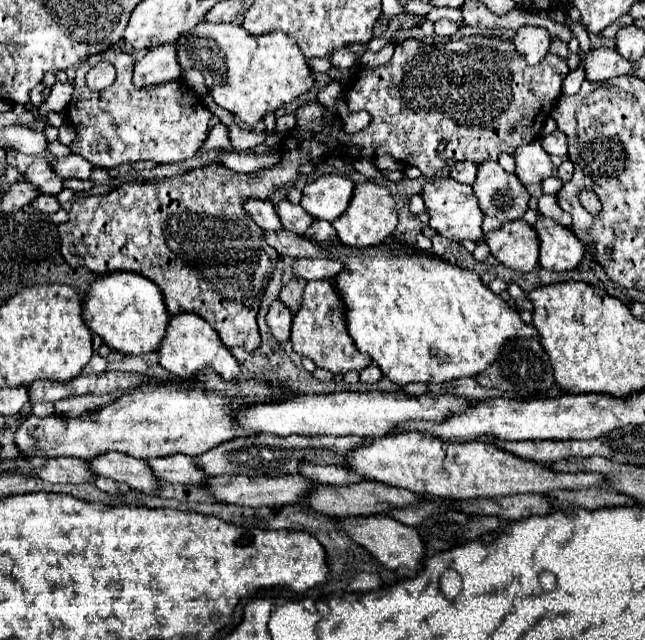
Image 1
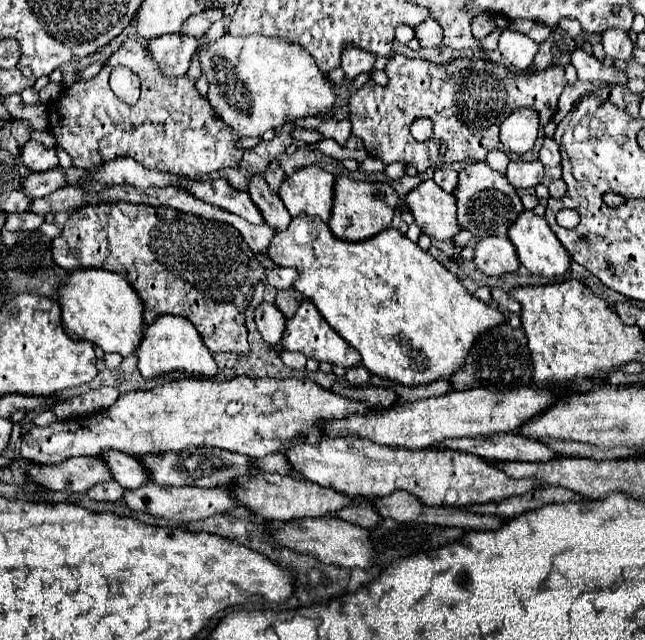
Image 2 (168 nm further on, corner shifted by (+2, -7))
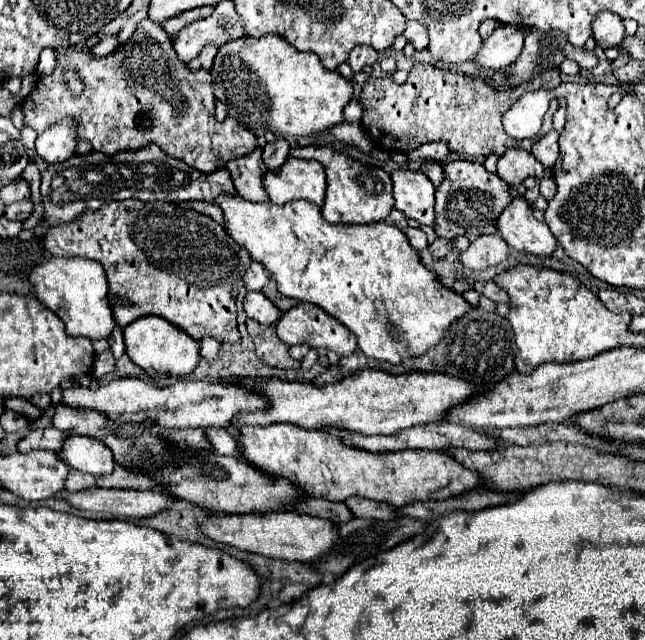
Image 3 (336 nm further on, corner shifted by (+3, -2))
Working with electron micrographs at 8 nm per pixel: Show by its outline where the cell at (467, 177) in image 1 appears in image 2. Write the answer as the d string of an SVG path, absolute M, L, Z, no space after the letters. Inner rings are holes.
M438 167L436 171L434 171L434 183L438 185L438 187L442 187L446 193L454 193L454 187L456 187L456 183L458 183L458 173L456 171L452 171L452 169L444 169L444 167Z

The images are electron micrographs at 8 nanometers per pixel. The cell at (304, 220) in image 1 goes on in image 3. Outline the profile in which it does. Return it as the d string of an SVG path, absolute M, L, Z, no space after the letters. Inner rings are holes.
M255 148L245 158L237 158L233 162L227 162L227 166L225 166L231 172L231 178L235 182L239 196L249 202L269 202L269 196L263 186L267 166L263 164L261 154L263 154L263 150Z

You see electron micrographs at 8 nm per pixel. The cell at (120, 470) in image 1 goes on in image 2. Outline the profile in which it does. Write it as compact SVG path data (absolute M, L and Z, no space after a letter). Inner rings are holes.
M74 457L52 465L32 463L26 467L26 475L48 491L66 493L86 493L92 485L112 479L108 467L96 457Z

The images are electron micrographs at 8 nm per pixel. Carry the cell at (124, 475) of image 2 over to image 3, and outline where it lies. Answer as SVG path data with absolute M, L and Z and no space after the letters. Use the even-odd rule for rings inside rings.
M73 434L73 438L65 442L65 450L59 454L69 460L75 470L89 472L93 476L107 476L115 470L113 452L103 442L89 436Z

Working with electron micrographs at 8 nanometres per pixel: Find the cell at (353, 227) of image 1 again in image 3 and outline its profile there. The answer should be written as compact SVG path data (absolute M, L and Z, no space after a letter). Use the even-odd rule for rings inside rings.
M329 146L291 148L289 156L291 158L317 160L325 166L327 196L325 196L325 204L321 208L321 214L329 224L373 224L373 222L381 222L389 216L391 208L395 206L391 176L379 166L363 164L359 160L353 160L353 158L341 154L341 152L335 152Z

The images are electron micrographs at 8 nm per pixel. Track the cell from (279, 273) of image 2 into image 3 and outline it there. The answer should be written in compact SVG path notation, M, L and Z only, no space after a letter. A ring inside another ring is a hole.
M251 262L243 280L245 280L247 290L263 290L263 286L271 280L271 274L259 262Z

